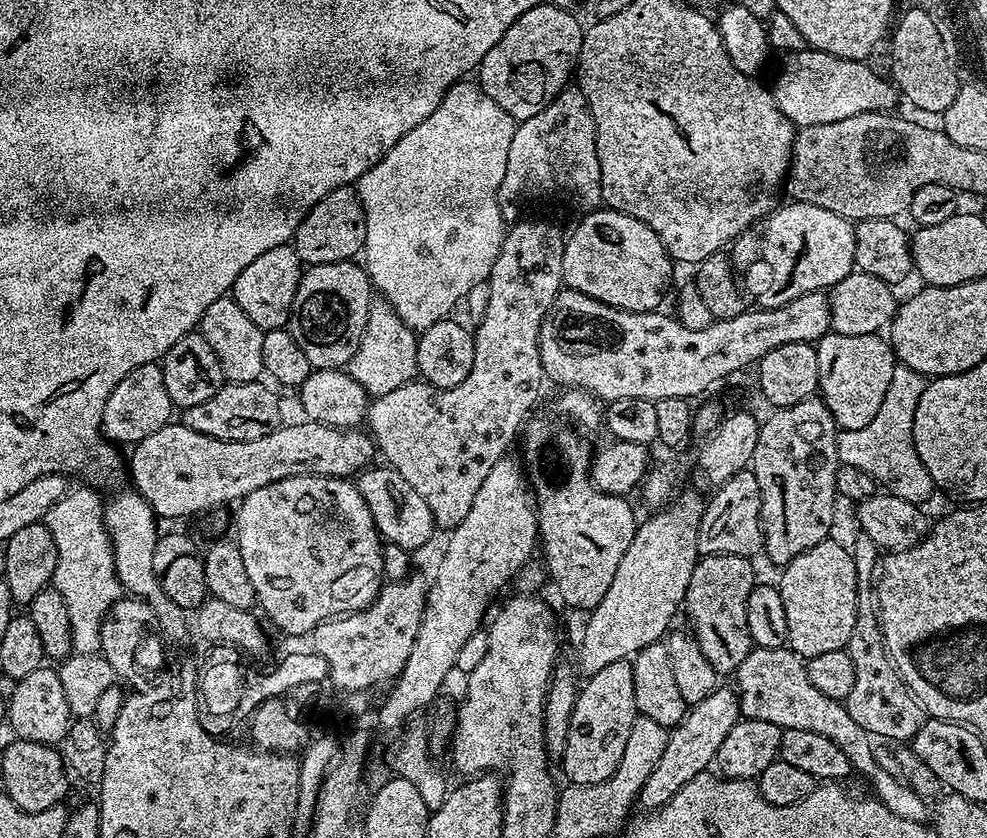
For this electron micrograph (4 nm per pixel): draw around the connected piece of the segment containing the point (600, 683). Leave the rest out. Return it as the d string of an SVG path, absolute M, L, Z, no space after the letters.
M628 660L610 662L610 666L605 666L598 670L598 674L587 677L588 685L579 689L574 706L574 714L570 718L570 730L566 738L566 750L562 767L574 784L597 784L606 782L618 770L618 762L622 758L622 750L626 750L626 738L630 738L630 726L634 726L636 717L636 703L634 702L634 674L632 666Z

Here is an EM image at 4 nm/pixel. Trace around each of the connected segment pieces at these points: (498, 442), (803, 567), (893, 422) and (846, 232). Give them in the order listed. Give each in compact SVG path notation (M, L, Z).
M525 218L516 220L504 233L500 253L486 281L488 301L484 304L484 313L480 316L480 325L474 328L474 364L470 366L470 374L466 374L464 381L458 382L458 386L453 388L435 388L432 384L423 382L398 386L398 390L390 390L390 394L375 397L368 405L366 428L378 449L379 455L381 457L384 455L388 459L385 460L387 467L398 470L398 474L402 474L402 478L406 478L406 482L410 482L410 486L414 486L414 490L418 490L418 495L426 501L426 506L430 506L432 516L436 519L437 529L454 529L460 525L462 518L466 518L466 513L470 511L470 506L474 503L474 494L478 494L478 486L482 486L486 474L490 474L490 466L494 466L494 462L498 462L504 456L509 455L510 449L508 447L515 440L517 443L518 433L525 421L529 419L530 413L533 411L531 408L535 406L536 399L540 396L540 383L545 383L546 377L540 358L538 338L540 337L542 318L550 310L554 298L561 292L564 284L562 254L564 253L565 239L565 233L563 231L560 233L560 228L556 224L547 224L544 220L525 220Z
M829 538L798 554L798 558L783 565L781 572L778 587L786 609L787 647L805 661L818 658L818 654L845 651L854 631L858 603L856 558L851 551Z
M897 363L894 378L890 378L890 386L886 390L886 399L878 414L862 430L843 430L838 436L838 454L841 464L858 466L866 474L876 479L877 485L884 484L889 493L898 498L906 498L906 502L923 505L934 493L934 485L930 478L930 470L918 458L918 450L914 450L914 410L918 410L918 398L922 398L922 390L926 377L918 374L918 370L910 370L902 363Z
M799 202L781 203L772 209L763 220L759 221L755 226L747 228L741 236L736 237L730 245L730 259L732 267L742 277L742 287L749 297L756 299L755 303L762 308L777 308L783 304L790 303L794 298L798 298L802 294L810 294L811 292L824 292L831 290L835 284L842 282L842 278L846 278L856 268L856 259L854 258L854 234L856 233L855 223L846 218L842 218L838 214L834 214L834 210L822 210L822 206L814 206L813 204L801 204Z

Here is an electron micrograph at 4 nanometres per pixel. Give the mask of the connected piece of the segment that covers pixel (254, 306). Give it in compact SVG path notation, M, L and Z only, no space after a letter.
M291 243L274 246L274 250L258 254L258 258L254 258L254 262L250 262L250 266L238 274L230 295L238 302L238 306L242 306L254 326L269 332L287 325L301 275L302 261L298 258L295 247Z

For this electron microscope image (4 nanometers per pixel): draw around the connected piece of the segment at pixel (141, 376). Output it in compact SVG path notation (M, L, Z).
M159 363L134 366L106 398L106 410L102 414L105 437L117 446L135 446L142 438L150 438L154 430L162 430L173 419L174 406L170 394L166 394L164 370Z

